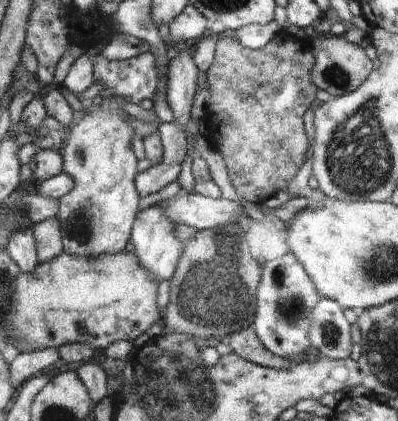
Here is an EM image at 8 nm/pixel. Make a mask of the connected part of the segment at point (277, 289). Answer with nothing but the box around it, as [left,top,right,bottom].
[254,253,321,358]

